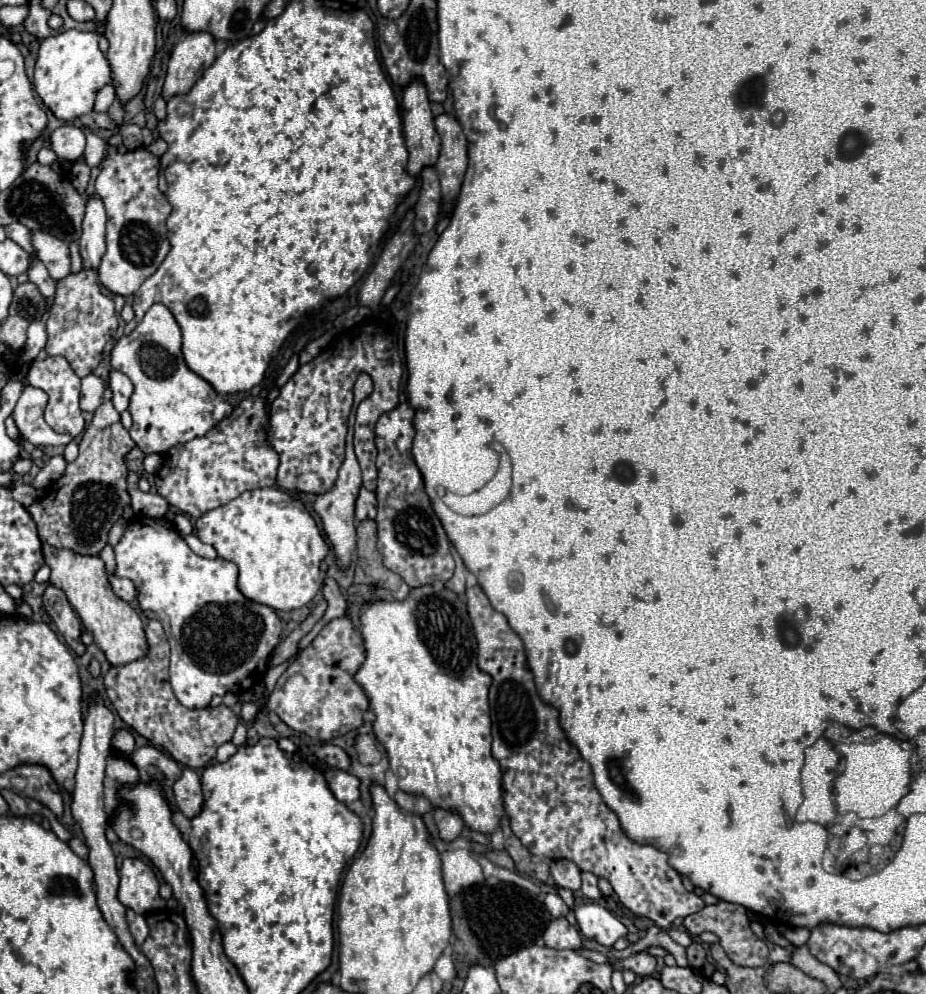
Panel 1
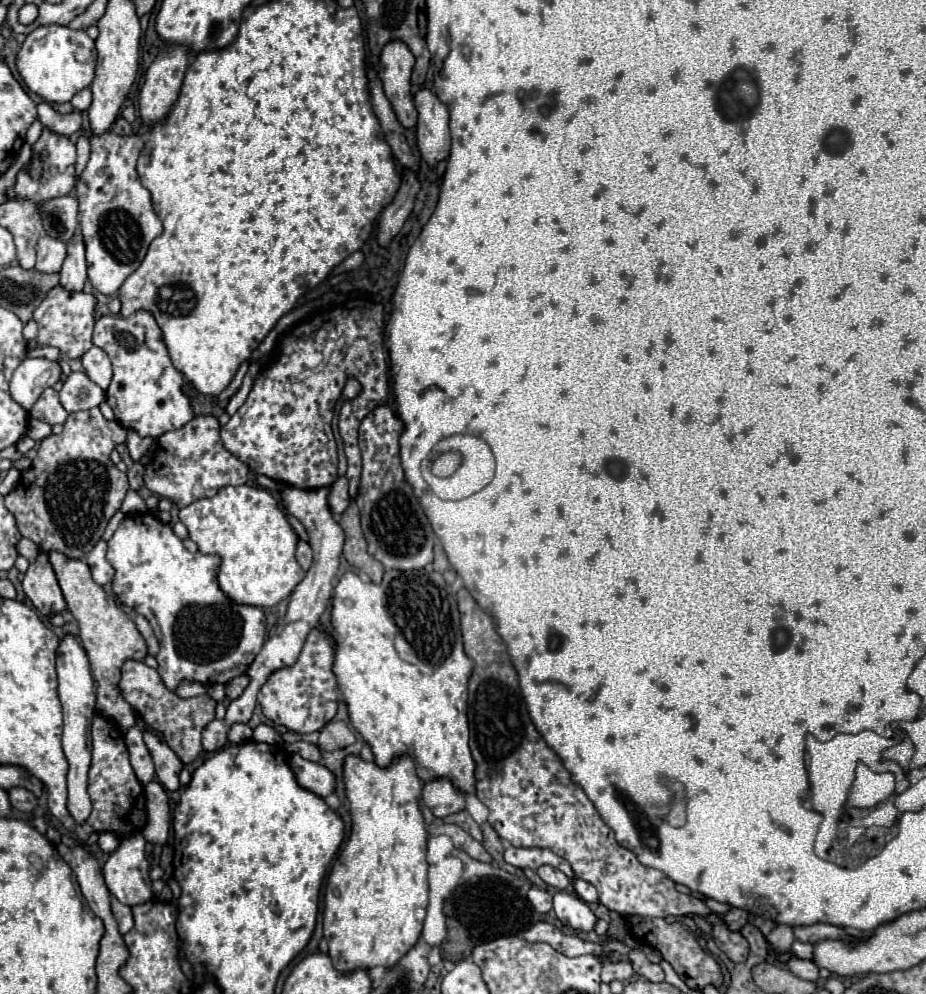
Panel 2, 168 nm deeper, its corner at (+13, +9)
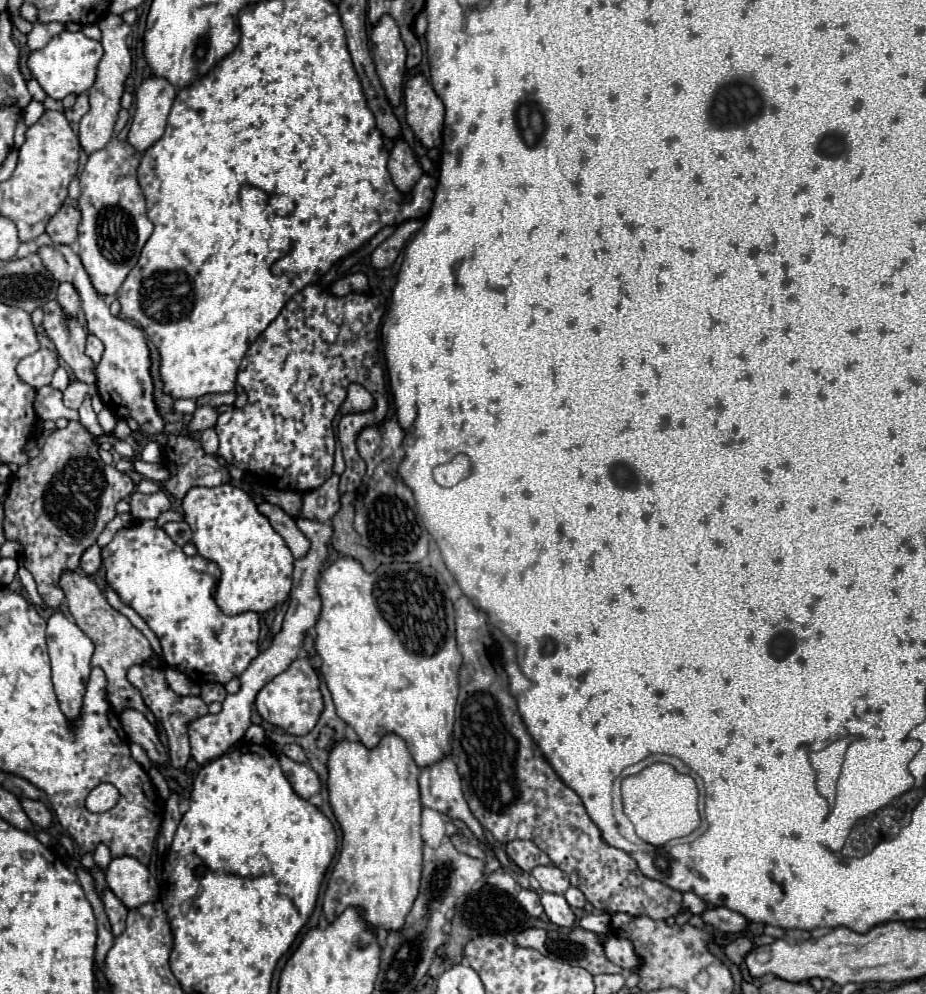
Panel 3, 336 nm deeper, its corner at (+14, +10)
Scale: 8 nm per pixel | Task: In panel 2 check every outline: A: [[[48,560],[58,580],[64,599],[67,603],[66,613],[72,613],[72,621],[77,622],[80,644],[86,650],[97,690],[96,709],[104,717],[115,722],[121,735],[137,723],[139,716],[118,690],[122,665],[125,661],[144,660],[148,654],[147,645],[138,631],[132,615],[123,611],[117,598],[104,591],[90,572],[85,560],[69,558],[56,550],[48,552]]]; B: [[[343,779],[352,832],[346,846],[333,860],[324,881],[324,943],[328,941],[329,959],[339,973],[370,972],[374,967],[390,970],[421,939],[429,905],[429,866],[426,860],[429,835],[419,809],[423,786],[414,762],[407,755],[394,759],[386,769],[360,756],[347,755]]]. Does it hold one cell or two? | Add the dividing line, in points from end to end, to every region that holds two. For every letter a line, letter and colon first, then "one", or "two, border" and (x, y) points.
A: one
B: one

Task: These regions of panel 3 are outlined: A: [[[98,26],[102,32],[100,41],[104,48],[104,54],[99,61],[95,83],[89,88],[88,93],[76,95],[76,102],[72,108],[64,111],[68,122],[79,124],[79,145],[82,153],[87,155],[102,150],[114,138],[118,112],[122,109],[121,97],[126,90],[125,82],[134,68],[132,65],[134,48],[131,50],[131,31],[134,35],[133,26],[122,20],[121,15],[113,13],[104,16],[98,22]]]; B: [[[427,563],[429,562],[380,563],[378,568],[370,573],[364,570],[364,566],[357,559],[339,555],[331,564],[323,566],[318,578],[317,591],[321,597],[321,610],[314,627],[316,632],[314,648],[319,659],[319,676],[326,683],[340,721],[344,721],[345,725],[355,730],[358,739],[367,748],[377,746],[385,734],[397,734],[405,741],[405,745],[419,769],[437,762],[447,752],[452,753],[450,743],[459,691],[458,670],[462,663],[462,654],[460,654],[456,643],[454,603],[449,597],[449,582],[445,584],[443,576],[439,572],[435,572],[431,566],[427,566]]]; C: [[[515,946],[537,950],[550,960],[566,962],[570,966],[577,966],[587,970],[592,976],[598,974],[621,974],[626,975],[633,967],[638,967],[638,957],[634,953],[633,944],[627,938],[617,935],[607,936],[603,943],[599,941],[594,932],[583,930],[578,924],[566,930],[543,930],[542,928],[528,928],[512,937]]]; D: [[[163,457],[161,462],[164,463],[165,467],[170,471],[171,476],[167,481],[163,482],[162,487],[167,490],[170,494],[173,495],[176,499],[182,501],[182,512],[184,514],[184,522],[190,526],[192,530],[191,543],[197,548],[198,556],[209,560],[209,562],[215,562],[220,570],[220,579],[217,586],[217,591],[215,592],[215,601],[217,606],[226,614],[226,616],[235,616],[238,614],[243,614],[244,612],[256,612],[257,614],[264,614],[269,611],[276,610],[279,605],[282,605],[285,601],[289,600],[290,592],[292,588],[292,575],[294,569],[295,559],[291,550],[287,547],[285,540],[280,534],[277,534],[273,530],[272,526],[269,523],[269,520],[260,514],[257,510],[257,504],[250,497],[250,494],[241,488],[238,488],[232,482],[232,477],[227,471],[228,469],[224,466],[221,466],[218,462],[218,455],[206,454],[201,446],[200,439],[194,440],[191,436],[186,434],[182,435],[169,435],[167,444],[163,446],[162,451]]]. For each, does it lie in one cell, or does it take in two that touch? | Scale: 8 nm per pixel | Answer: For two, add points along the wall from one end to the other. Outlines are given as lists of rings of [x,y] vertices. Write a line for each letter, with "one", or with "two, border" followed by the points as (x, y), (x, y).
A: two, border (88, 93), (89, 106), (78, 123)
B: one
C: two, border (602, 944), (601, 949), (604, 954), (626, 972)
D: two, border (231, 483), (222, 483), (212, 487), (195, 485), (183, 496), (182, 500)

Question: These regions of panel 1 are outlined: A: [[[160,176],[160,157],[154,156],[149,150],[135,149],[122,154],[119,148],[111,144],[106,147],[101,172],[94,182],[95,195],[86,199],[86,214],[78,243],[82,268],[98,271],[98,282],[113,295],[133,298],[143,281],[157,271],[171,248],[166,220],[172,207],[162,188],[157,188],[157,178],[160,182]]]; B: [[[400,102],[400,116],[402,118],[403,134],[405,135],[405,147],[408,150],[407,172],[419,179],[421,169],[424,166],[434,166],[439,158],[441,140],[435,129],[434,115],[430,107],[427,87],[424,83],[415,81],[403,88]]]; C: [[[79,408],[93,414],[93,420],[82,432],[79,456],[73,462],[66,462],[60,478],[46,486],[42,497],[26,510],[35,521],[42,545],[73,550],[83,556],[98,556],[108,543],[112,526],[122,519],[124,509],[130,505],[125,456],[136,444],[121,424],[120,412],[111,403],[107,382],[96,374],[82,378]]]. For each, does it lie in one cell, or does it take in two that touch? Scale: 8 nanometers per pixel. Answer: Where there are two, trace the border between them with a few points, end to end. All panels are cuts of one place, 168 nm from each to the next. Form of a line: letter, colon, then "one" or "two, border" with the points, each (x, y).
A: two, border (94, 196), (102, 202), (106, 217), (105, 250), (97, 267), (98, 270)
B: one
C: two, border (106, 387), (103, 392), (103, 401), (93, 413)

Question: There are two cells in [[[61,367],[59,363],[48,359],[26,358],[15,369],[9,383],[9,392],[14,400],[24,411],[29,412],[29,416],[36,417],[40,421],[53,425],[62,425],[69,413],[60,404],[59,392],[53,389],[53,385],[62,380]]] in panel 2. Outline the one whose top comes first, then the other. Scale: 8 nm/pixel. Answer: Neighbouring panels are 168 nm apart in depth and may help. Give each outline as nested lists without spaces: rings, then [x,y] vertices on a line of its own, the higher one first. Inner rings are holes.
[[[26,358],[15,369],[9,383],[9,392],[24,411],[30,412],[44,389],[62,380],[59,363],[48,359]]]
[[[50,386],[44,389],[44,392],[29,412],[29,416],[36,417],[36,419],[49,423],[51,426],[62,425],[68,415],[69,413],[60,404],[59,392]]]

